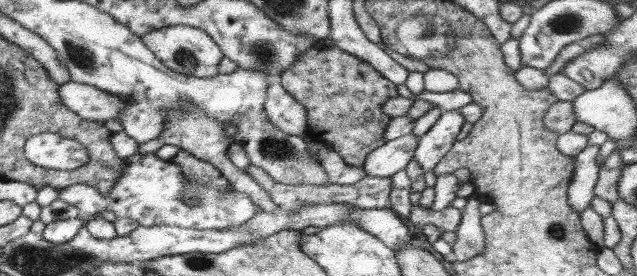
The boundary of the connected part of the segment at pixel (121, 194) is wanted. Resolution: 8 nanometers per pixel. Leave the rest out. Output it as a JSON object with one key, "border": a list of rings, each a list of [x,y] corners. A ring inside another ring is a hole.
{"border":[[[155,153],[133,155],[124,161],[124,172],[106,196],[87,184],[73,184],[60,189],[58,198],[80,209],[83,216],[97,217],[100,211],[108,209],[113,211],[116,219],[131,218],[145,227],[175,225],[196,230],[226,230],[242,226],[261,212],[246,193],[233,187],[218,189],[214,185],[186,179],[178,165],[159,160]],[[185,190],[193,190],[199,196],[194,205],[182,200]]]}

